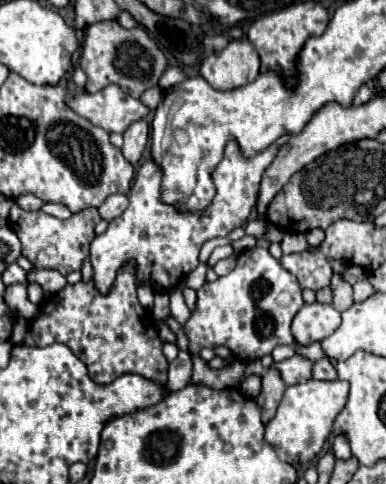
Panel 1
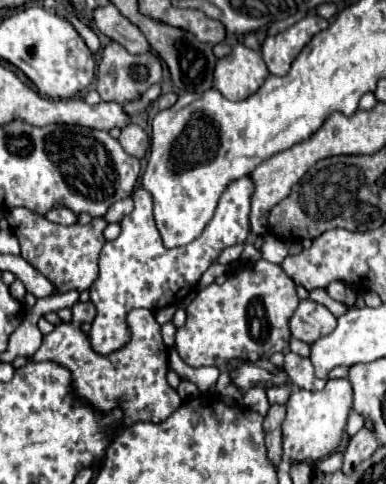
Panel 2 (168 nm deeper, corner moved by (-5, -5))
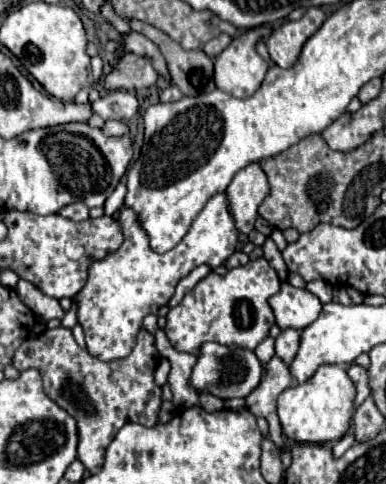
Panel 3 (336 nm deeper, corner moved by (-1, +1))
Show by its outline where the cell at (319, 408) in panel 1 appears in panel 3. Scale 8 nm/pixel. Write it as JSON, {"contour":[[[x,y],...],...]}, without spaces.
{"contour":[[[323,364],[319,370],[303,384],[291,386],[281,392],[277,400],[277,414],[281,420],[283,434],[293,442],[307,444],[325,444],[335,442],[345,436],[353,418],[353,400],[355,400],[355,384],[347,376],[343,366]]]}

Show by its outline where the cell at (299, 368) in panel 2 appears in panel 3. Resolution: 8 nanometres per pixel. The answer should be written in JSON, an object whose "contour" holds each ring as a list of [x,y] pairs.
{"contour":[[[285,328],[281,330],[281,334],[275,338],[275,354],[289,364],[289,360],[293,360],[293,356],[297,354],[297,344],[299,344],[299,330],[295,328]]]}

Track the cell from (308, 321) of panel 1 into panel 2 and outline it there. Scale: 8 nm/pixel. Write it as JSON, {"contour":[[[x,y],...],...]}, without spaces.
{"contour":[[[301,300],[299,308],[289,320],[291,336],[307,344],[317,342],[325,334],[331,334],[337,326],[337,318],[323,306],[313,300]]]}

